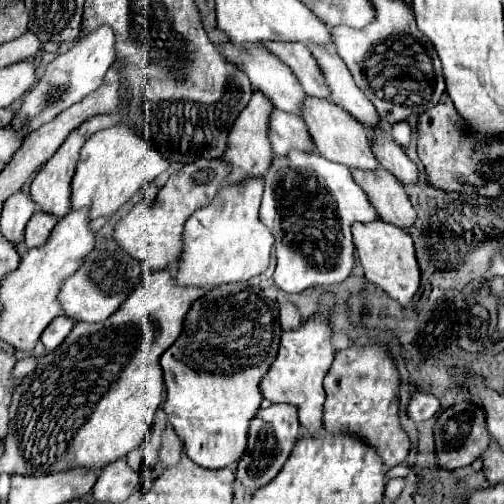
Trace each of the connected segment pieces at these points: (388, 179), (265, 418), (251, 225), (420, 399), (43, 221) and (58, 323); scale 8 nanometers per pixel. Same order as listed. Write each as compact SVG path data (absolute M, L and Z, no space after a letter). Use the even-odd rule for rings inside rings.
M351 170L351 172L355 182L369 196L369 202L379 212L381 220L395 224L401 230L409 230L411 226L415 226L417 220L415 208L411 206L403 184L399 184L395 176L391 176L387 170L379 172Z
M271 404L265 410L259 410L249 426L249 444L245 456L237 464L237 480L247 488L247 492L255 492L259 486L271 482L279 470L283 468L293 444L303 438L303 426L297 418L297 408L293 404Z
M253 176L219 188L213 202L197 210L185 224L185 248L181 254L177 280L183 286L219 286L247 282L265 272L271 258L273 234L259 220L259 206L265 180Z
M415 394L409 402L409 408L407 408L407 414L415 420L415 422L425 422L429 418L433 418L435 414L441 412L441 402L439 398L435 398L433 394Z
M35 212L25 228L25 246L27 248L39 248L47 242L57 218L45 212Z
M57 316L43 332L41 336L41 342L45 346L45 352L53 352L65 338L67 334L73 330L75 326L75 320L71 320L69 316Z

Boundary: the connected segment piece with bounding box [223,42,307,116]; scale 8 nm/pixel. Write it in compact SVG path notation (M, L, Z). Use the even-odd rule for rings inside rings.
M223 42L223 54L233 62L237 64L239 68L243 68L251 80L251 86L253 90L259 90L263 92L273 104L275 108L287 112L287 114L295 114L295 116L303 116L303 100L307 98L307 94L303 92L301 84L297 82L295 74L291 72L291 68L287 68L277 56L273 56L269 50L265 48L255 48L253 44L247 44L243 48L235 48L233 44L229 42Z

